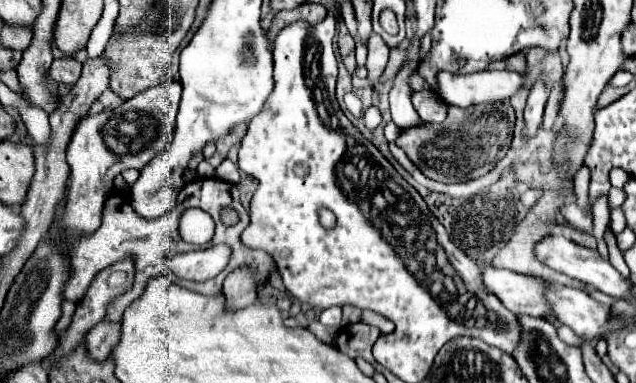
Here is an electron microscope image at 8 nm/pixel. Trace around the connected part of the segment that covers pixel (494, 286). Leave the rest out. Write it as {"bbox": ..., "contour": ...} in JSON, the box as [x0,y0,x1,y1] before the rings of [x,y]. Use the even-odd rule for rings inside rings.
{"bbox":[481,264,549,318],"contour":[[[481,264],[481,278],[485,290],[495,294],[513,314],[549,318],[549,308],[541,298],[541,290],[545,290],[545,280],[495,268],[491,264]]]}

